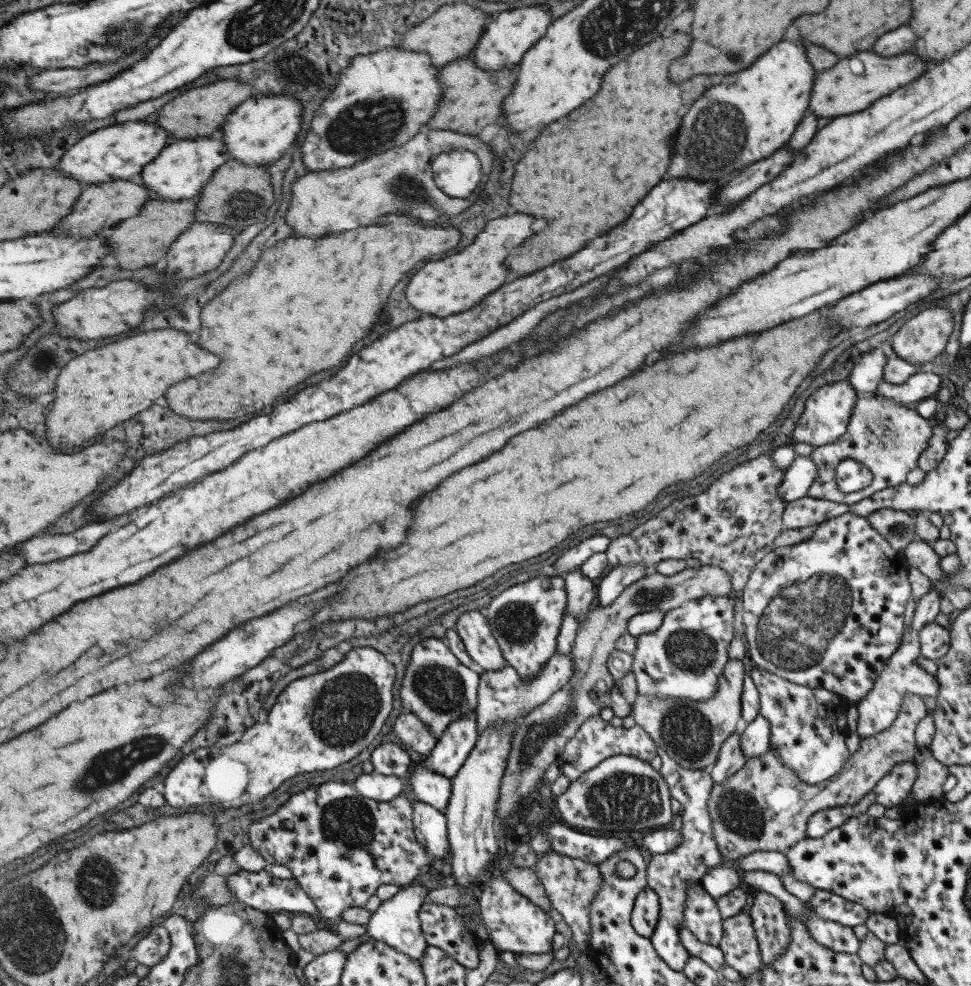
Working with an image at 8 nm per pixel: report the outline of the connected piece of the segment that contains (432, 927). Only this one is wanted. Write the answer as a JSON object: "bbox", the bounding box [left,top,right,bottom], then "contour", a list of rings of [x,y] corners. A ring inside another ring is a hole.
{"bbox":[418,901,480,970],"contour":[[[425,901],[418,910],[418,919],[425,942],[429,946],[443,950],[466,970],[475,969],[479,965],[477,944],[480,940],[469,932],[468,919],[459,916],[453,907]]]}

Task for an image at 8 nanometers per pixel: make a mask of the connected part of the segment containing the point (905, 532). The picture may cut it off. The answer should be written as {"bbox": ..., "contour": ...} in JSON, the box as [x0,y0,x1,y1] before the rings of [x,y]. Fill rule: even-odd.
{"bbox":[866,509,919,552],"contour":[[[879,509],[866,516],[871,528],[876,530],[889,547],[897,552],[905,549],[907,544],[919,541],[914,531],[912,513],[893,509]]]}

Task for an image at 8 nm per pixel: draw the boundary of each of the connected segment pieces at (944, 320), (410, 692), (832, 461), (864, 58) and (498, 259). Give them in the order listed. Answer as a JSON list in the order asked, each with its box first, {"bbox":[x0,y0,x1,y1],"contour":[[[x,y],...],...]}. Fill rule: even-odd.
[{"bbox":[890,306,952,366],"contour":[[[932,306],[915,314],[903,322],[902,326],[893,334],[890,340],[894,352],[893,356],[921,366],[931,363],[935,356],[943,352],[952,326],[951,312],[942,307]]]},{"bbox":[398,638,479,740],"contour":[[[425,638],[412,647],[409,663],[398,690],[399,698],[405,710],[412,712],[426,724],[428,731],[431,731],[437,740],[449,722],[474,710],[478,683],[479,674],[461,664],[442,641]]]},{"bbox":[806,395,929,505],"contour":[[[874,395],[870,398],[856,398],[842,436],[834,443],[812,448],[809,458],[816,466],[816,477],[808,486],[806,496],[850,505],[878,490],[897,486],[905,481],[905,474],[916,467],[917,457],[925,450],[923,438],[929,438],[929,432],[921,432],[921,418],[912,405],[903,405]],[[845,459],[863,463],[872,474],[869,485],[847,495],[834,484],[834,467]]]},{"bbox":[809,50,929,116],"contour":[[[871,50],[861,51],[847,57],[841,57],[833,67],[815,74],[811,96],[809,96],[809,112],[817,116],[843,116],[851,112],[859,112],[867,108],[874,100],[887,96],[899,86],[905,86],[907,82],[915,80],[927,66],[929,62],[921,62],[915,58],[915,54],[899,54],[891,58],[871,52]],[[851,58],[856,58],[863,64],[861,74],[852,74],[849,70],[848,62]]]},{"bbox":[405,214,533,317],"contour":[[[513,214],[487,222],[473,244],[453,256],[429,262],[421,270],[417,270],[405,286],[407,302],[415,310],[419,310],[421,316],[446,317],[473,308],[487,294],[497,290],[505,280],[511,279],[511,274],[503,266],[503,260],[511,248],[519,246],[527,236],[533,236],[531,226],[533,218],[525,214]]]}]

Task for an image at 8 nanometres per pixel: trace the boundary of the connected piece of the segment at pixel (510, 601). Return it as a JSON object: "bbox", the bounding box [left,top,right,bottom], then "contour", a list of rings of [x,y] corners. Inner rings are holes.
{"bbox":[485,575,566,679],"contour":[[[537,575],[513,584],[491,598],[485,607],[485,619],[491,629],[505,664],[512,667],[519,679],[533,679],[547,659],[556,653],[556,636],[566,606],[565,582],[559,576]]]}

